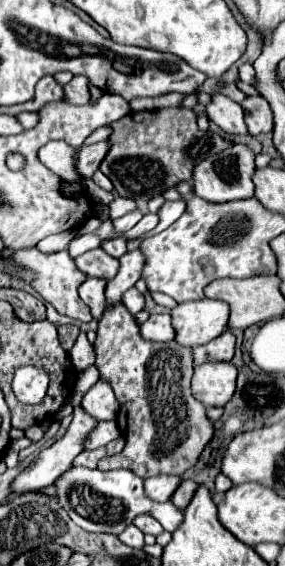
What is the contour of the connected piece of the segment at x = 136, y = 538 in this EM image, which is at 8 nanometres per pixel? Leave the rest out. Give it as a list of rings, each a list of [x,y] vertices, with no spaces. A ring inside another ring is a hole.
[[[126,526],[126,530],[118,536],[126,546],[132,546],[132,548],[142,548],[144,546],[144,534],[136,528],[136,526]]]

